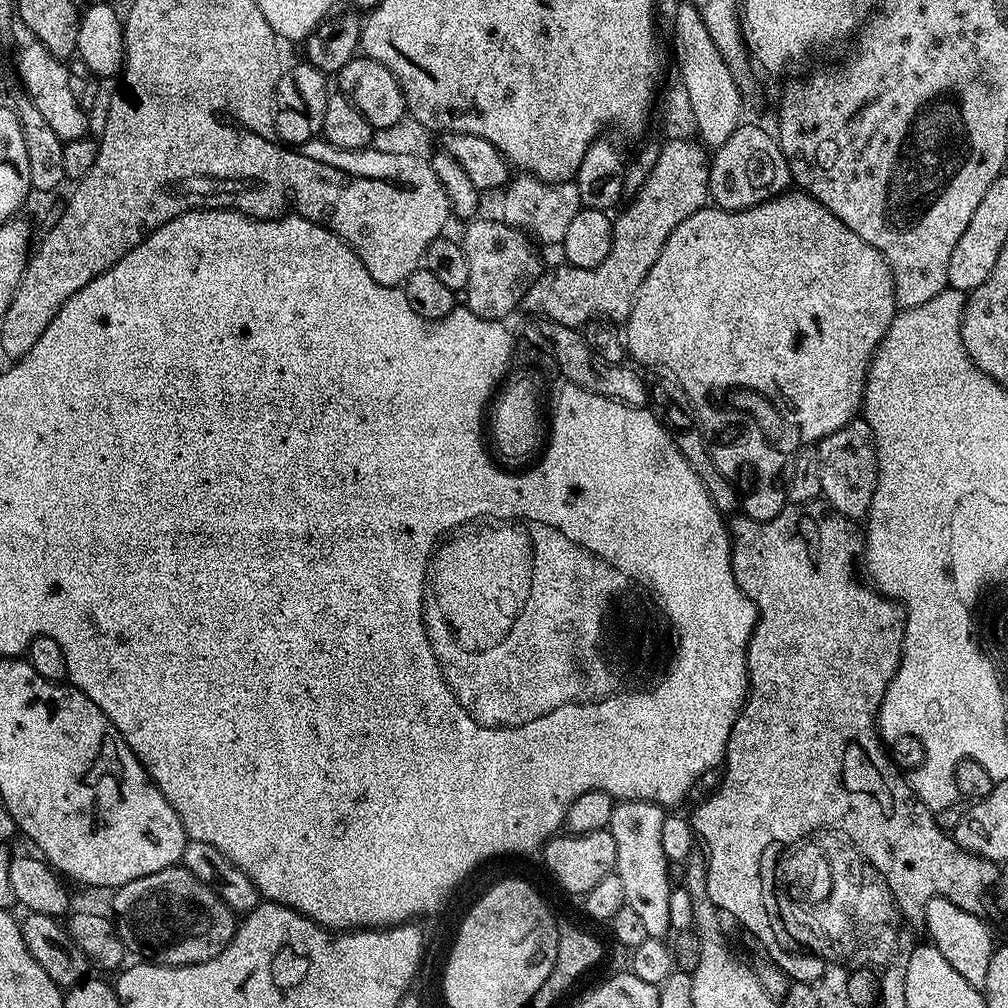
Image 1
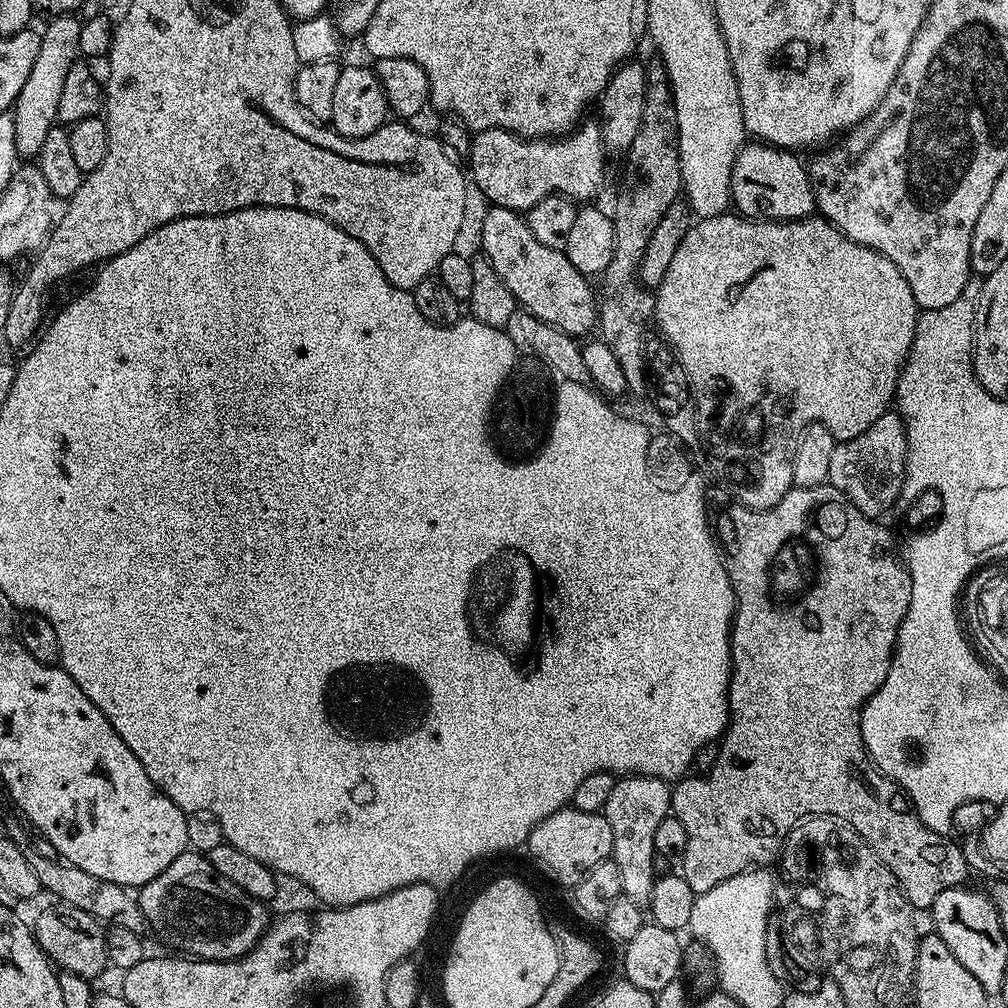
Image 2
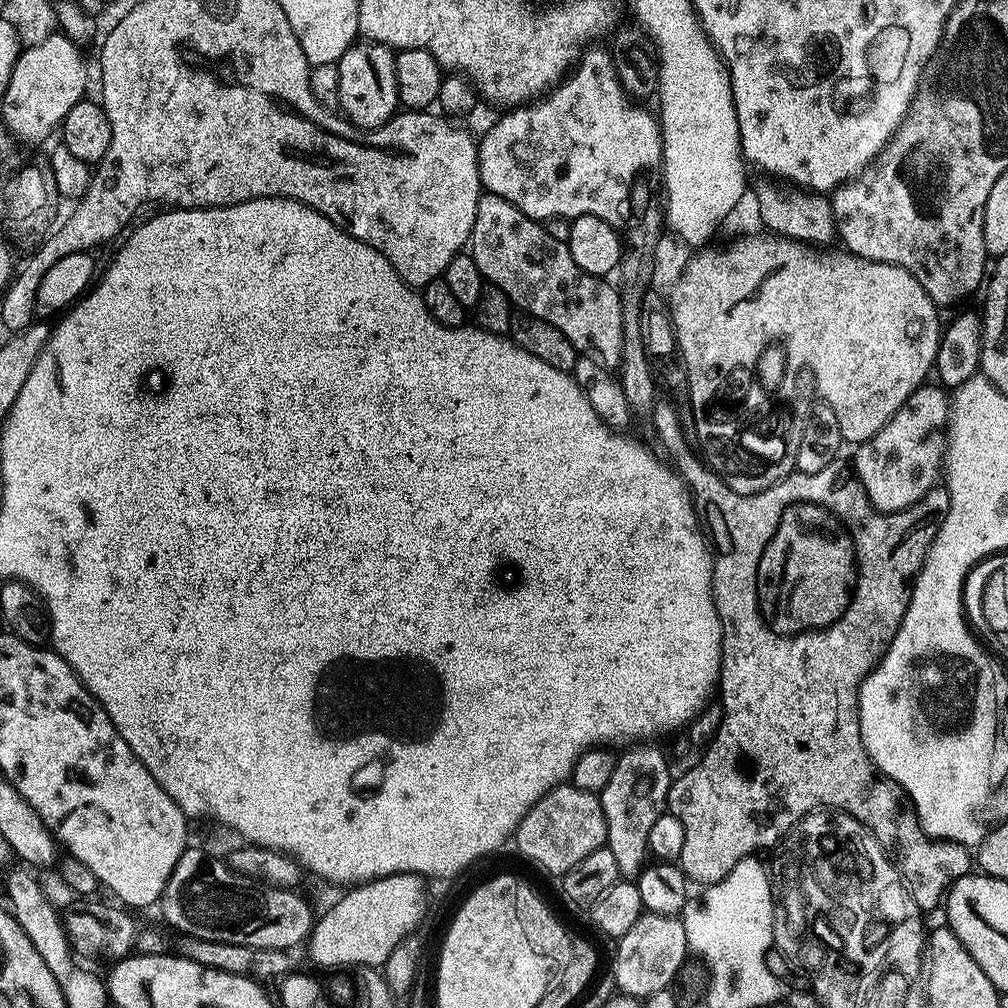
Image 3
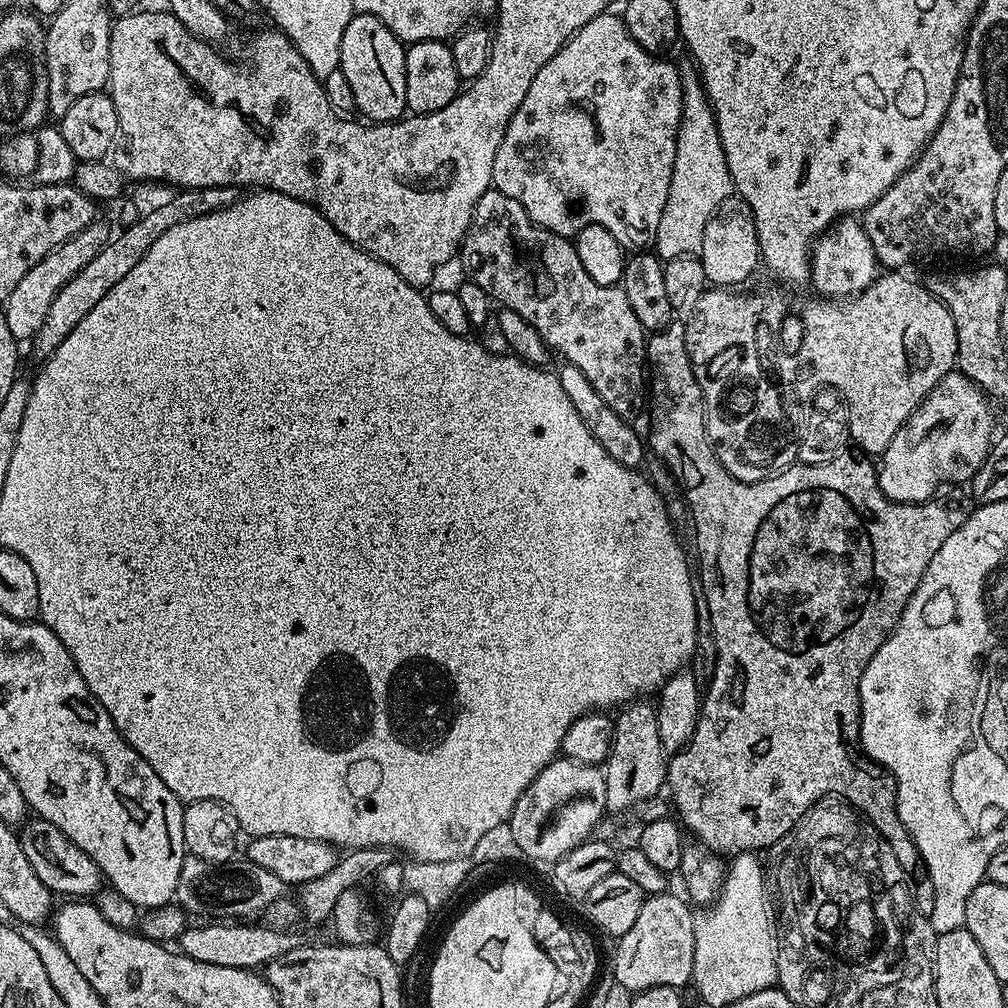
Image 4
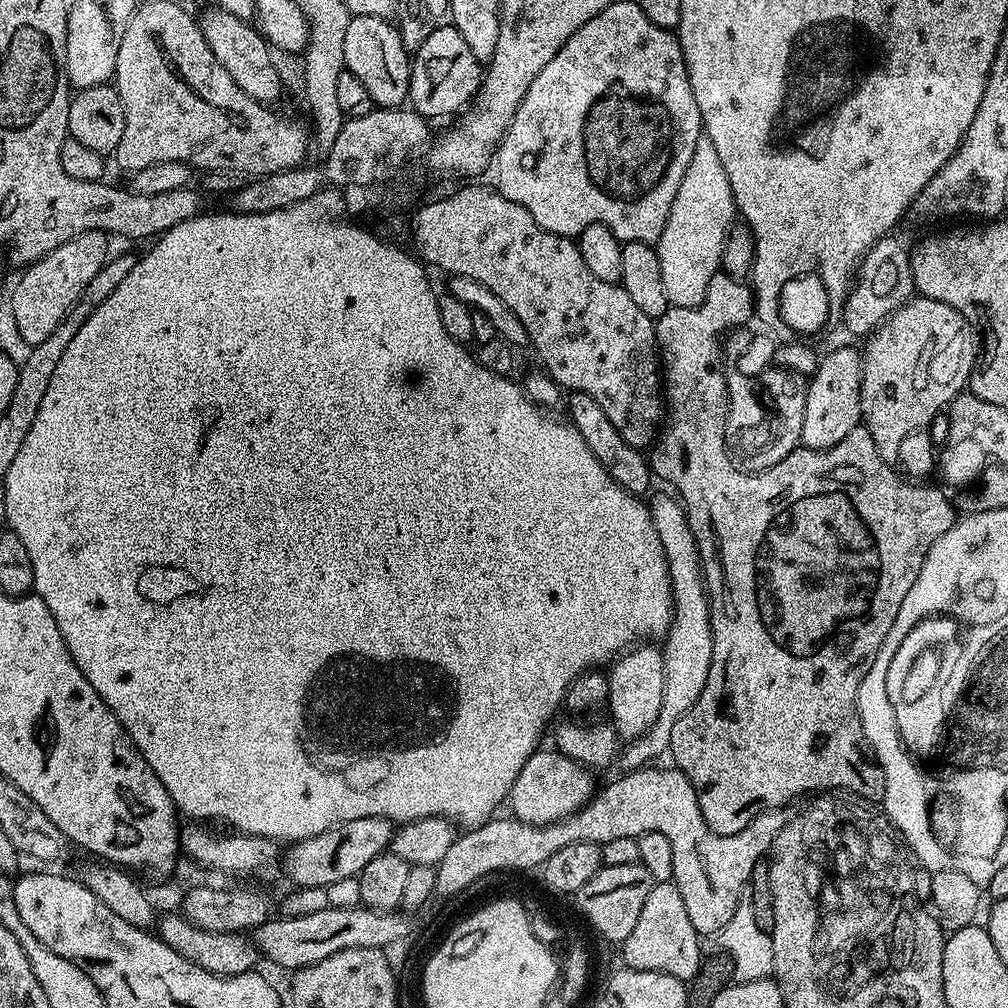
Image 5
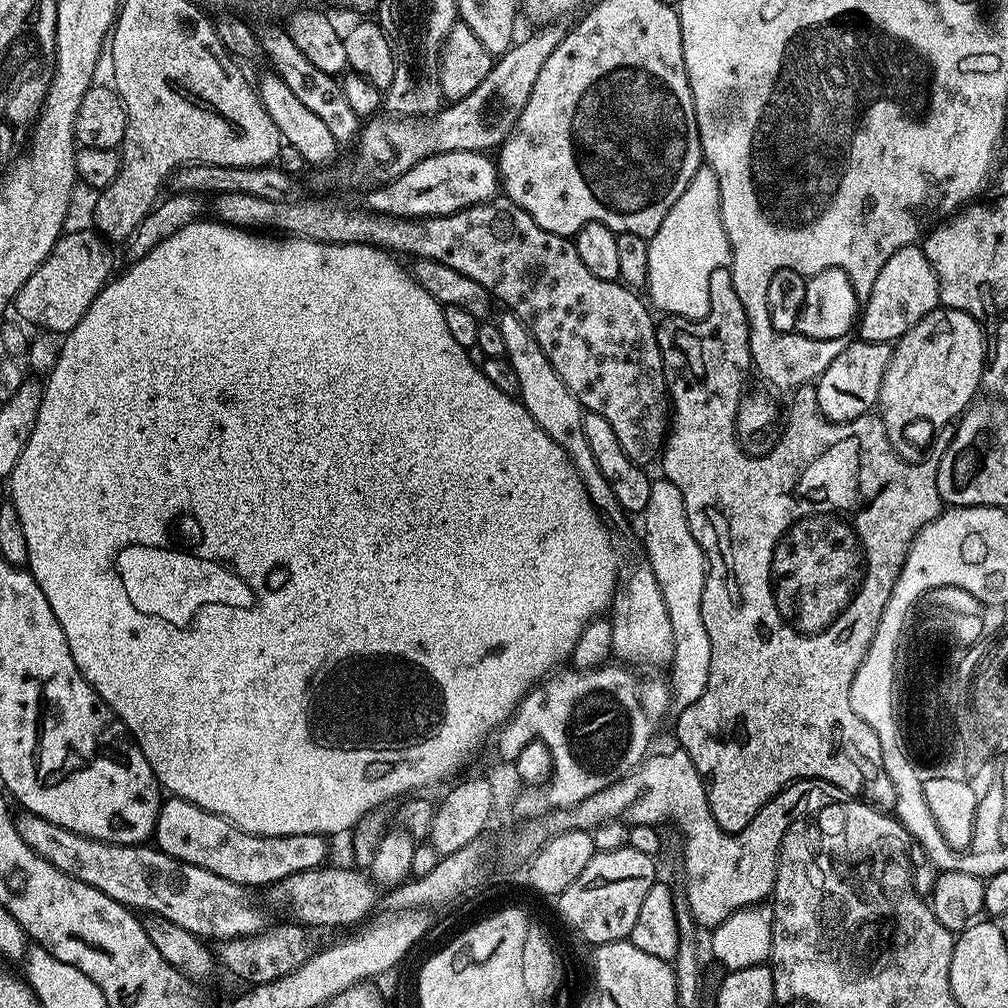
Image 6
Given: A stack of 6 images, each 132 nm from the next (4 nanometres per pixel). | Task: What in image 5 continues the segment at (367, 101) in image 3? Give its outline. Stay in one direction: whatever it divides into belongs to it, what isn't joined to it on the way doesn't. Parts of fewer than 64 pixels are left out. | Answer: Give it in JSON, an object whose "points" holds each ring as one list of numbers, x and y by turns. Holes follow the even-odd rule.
{"points":[[353,16,346,26,344,67,362,81,373,105,398,108,407,101,410,86,410,53,404,48,400,30,383,16]]}

